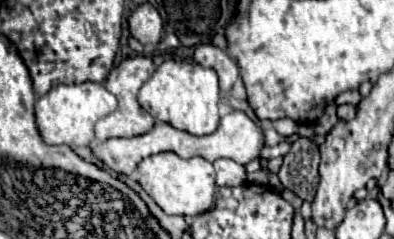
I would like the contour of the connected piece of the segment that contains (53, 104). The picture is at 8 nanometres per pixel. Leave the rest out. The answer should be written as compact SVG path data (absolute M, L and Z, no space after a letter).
M102 83L58 85L36 101L38 131L48 145L90 145L94 139L94 125L98 119L110 115L116 109L116 97Z

